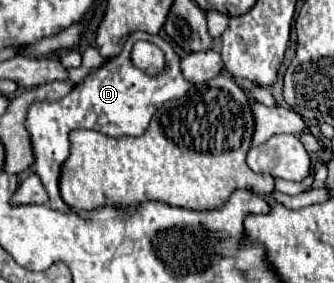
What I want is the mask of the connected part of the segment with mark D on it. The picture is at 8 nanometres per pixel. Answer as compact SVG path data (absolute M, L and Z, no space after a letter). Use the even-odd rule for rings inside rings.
M136 31L128 37L122 51L102 63L96 69L90 69L90 73L74 85L74 89L62 97L60 101L34 101L26 115L26 131L30 135L32 153L34 153L34 171L42 179L44 189L48 191L48 205L58 211L70 211L70 207L62 201L58 191L58 177L60 177L60 165L70 155L70 131L72 129L101 129L101 132L110 137L124 137L124 135L142 135L152 119L152 115L170 99L182 97L190 89L190 83L182 77L180 71L180 55L172 49L168 41L164 41L160 35L148 35L142 31ZM136 41L150 41L164 49L168 69L158 77L148 77L144 71L136 69L130 63L130 49Z

